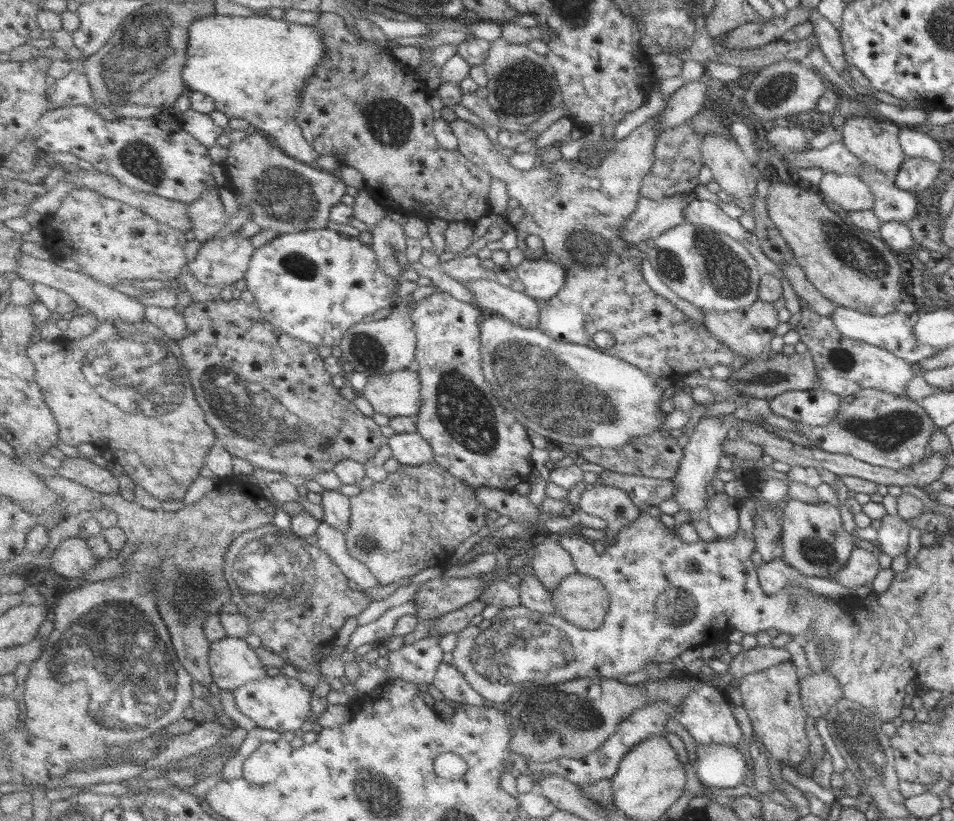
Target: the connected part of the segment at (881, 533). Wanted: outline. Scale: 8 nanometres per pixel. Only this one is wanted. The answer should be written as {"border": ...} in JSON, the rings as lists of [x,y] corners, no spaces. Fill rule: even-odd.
{"border":[[[888,513],[877,530],[877,541],[880,542],[881,552],[885,552],[892,558],[905,554],[909,549],[911,529],[906,519],[900,515],[892,516]]]}

